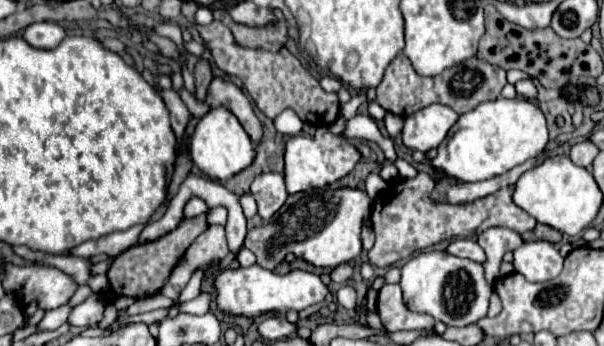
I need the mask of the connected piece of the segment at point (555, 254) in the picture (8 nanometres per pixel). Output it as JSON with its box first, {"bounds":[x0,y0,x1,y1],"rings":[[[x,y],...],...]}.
{"bounds":[513,242,563,282],"rings":[[[523,242],[513,250],[515,272],[523,274],[529,282],[545,282],[555,278],[563,268],[563,256],[551,242]]]}

